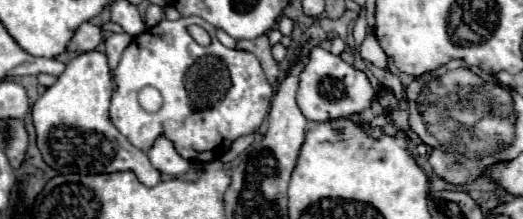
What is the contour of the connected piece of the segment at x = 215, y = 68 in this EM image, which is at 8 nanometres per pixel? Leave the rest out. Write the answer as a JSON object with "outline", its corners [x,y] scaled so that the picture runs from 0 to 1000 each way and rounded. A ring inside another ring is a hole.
{"outline":[[[348,78],[321,114],[317,142],[306,123],[310,105],[298,132],[283,132],[279,169],[256,169],[237,224],[229,297],[218,315],[226,406],[214,434],[210,543],[272,689],[283,689],[302,607],[314,598],[352,726],[386,744],[421,726],[447,635],[497,589],[516,507],[520,397],[489,251],[428,215],[413,169],[409,114],[386,78]],[[367,105],[398,142],[405,178],[398,215],[379,205],[359,160],[356,123]],[[275,388],[298,397],[314,443],[314,479],[298,516],[283,516],[264,479],[264,416]]]}

